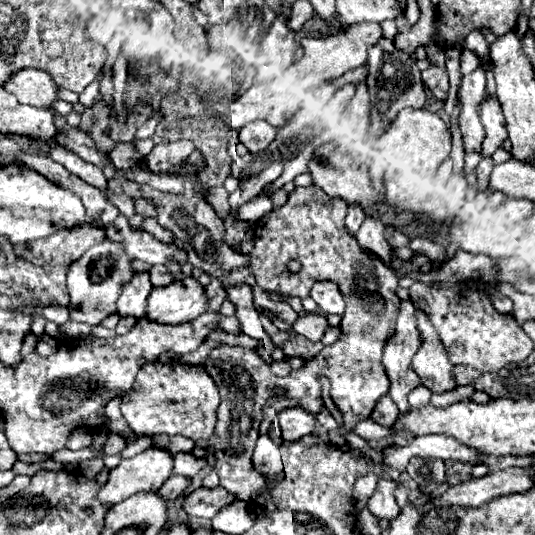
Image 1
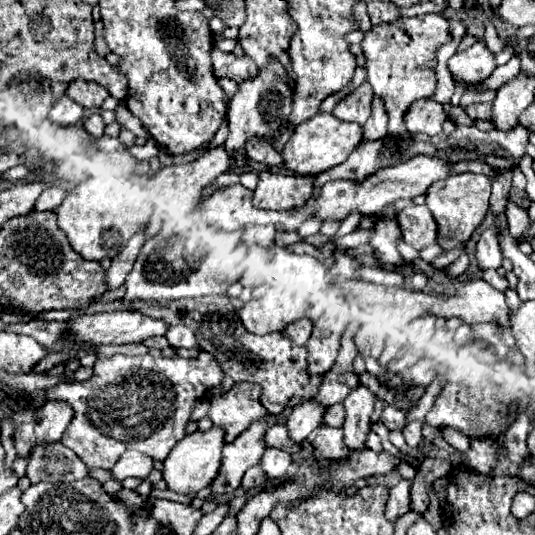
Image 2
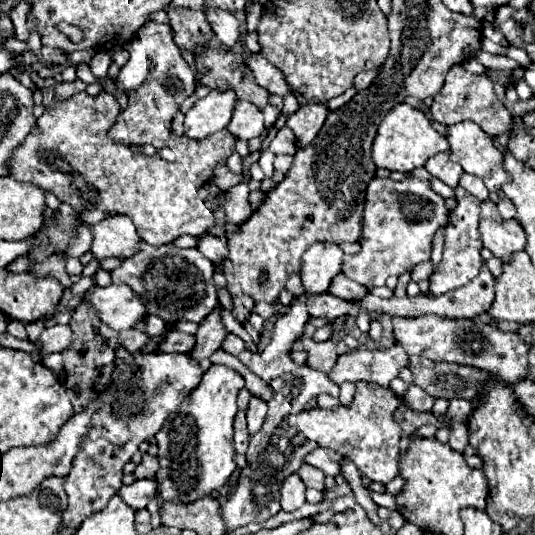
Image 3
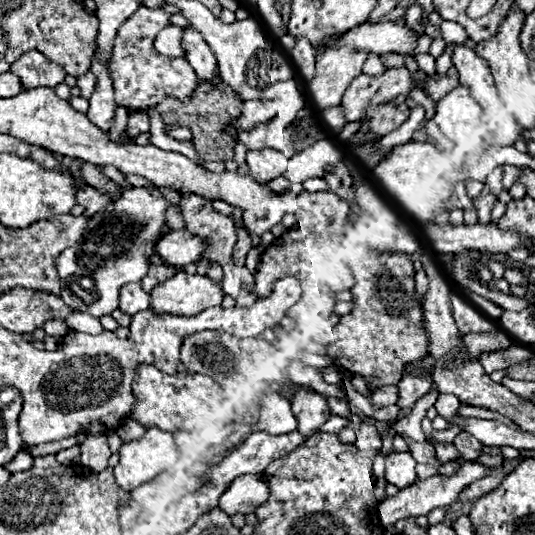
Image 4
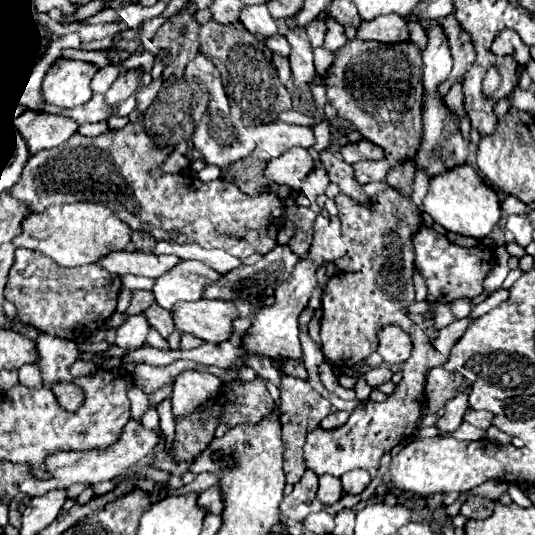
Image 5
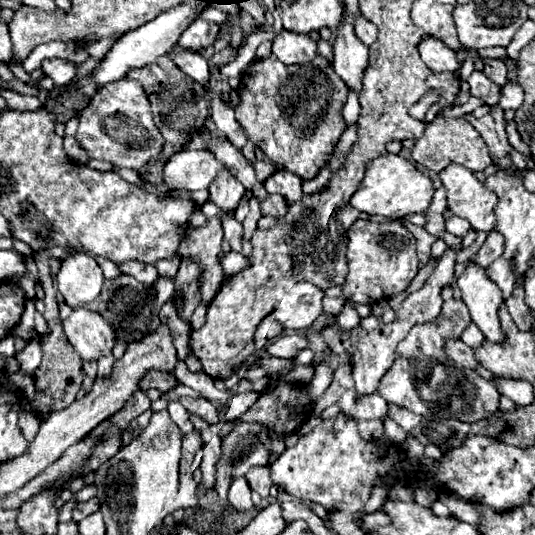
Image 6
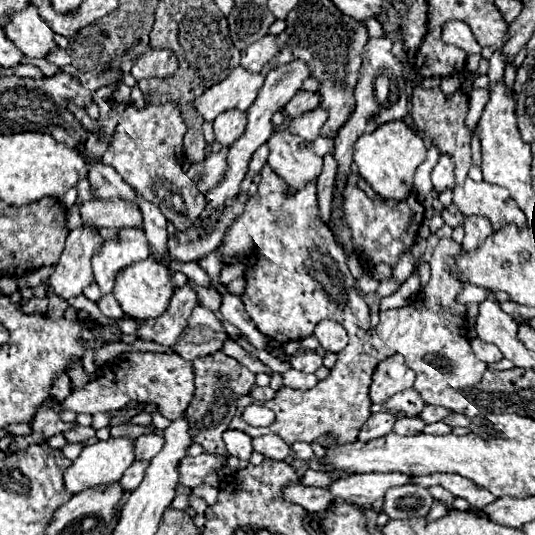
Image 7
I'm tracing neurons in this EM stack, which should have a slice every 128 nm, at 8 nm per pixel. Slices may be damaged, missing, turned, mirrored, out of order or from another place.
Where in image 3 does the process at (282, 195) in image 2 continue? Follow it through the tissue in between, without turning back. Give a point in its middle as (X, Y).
(248, 123)

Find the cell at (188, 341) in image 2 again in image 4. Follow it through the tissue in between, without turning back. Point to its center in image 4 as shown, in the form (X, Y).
(133, 299)

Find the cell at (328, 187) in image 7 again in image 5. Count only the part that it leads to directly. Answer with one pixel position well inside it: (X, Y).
(401, 180)

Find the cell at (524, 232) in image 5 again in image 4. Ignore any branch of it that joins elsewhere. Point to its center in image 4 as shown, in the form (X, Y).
(457, 112)

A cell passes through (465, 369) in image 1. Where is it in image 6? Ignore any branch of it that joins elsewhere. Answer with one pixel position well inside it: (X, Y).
(374, 408)

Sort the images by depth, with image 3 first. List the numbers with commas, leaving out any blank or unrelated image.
3, 6, 5, 7, 1, 4, 2

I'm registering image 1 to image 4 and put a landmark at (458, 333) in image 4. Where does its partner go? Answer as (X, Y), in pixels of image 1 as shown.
(441, 348)

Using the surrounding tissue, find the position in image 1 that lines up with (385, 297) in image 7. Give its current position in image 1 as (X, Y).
(421, 276)

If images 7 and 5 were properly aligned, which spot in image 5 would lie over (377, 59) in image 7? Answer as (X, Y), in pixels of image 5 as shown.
(433, 94)

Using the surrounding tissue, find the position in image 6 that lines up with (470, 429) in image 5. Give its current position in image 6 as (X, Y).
(375, 424)

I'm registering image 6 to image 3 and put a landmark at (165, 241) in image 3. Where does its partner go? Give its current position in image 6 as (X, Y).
(119, 271)

